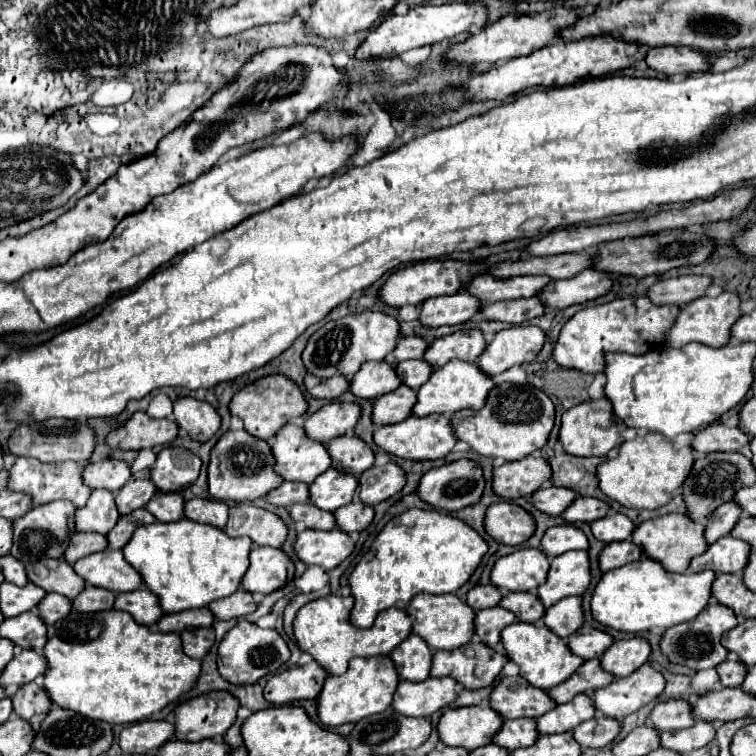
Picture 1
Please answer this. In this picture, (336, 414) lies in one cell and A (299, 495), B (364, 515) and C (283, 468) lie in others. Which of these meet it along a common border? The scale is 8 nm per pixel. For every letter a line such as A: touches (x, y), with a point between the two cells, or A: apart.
A: apart
B: apart
C: touches (315, 440)

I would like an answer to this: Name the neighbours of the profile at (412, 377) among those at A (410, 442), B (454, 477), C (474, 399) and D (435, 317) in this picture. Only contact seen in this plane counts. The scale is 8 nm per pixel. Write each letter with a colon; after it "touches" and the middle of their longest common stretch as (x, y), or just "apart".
A: apart
B: apart
C: touches (427, 380)
D: apart

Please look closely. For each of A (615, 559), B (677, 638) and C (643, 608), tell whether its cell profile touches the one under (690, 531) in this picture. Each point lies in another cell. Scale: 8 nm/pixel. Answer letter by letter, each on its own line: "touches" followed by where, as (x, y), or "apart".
A: touches (637, 545)
B: apart
C: touches (664, 565)

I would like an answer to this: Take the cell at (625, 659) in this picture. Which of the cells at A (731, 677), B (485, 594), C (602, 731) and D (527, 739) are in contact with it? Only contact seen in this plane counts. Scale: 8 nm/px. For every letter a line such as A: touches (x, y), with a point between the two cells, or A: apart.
A: apart
B: apart
C: apart
D: apart

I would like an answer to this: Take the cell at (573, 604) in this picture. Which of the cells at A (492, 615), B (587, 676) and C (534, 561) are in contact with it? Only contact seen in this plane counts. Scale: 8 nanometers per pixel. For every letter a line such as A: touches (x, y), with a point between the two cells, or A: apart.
A: apart
B: apart
C: apart

